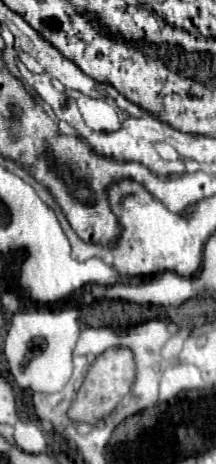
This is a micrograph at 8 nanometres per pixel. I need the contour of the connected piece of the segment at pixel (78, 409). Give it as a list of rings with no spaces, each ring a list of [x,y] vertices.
[[[118,347],[118,349],[108,349],[102,355],[98,355],[96,361],[92,363],[92,367],[90,367],[70,411],[68,411],[70,421],[94,425],[94,423],[106,419],[116,409],[116,405],[122,401],[122,397],[130,393],[132,383],[134,383],[134,373],[136,373],[134,355],[132,355],[130,349]]]

